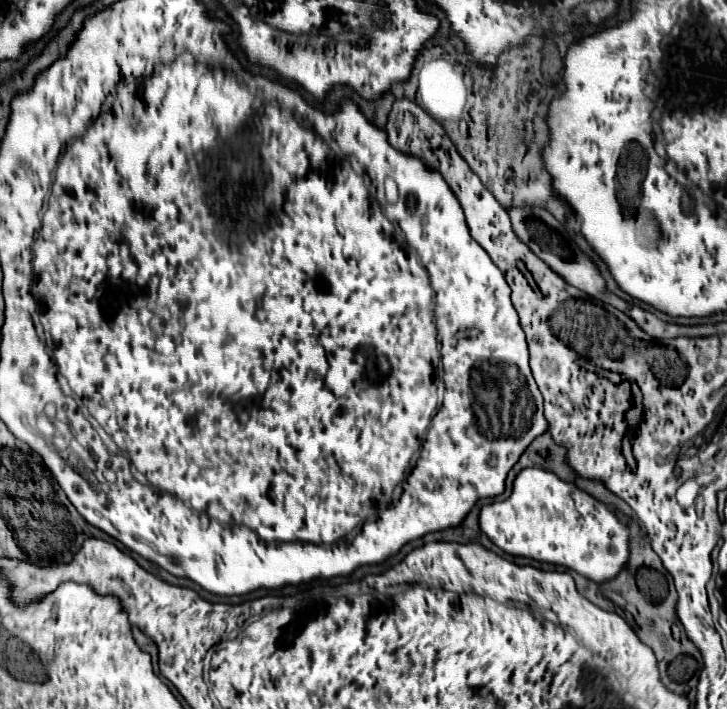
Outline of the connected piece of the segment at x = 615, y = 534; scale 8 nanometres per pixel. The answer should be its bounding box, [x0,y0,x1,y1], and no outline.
[479,467,629,585]

